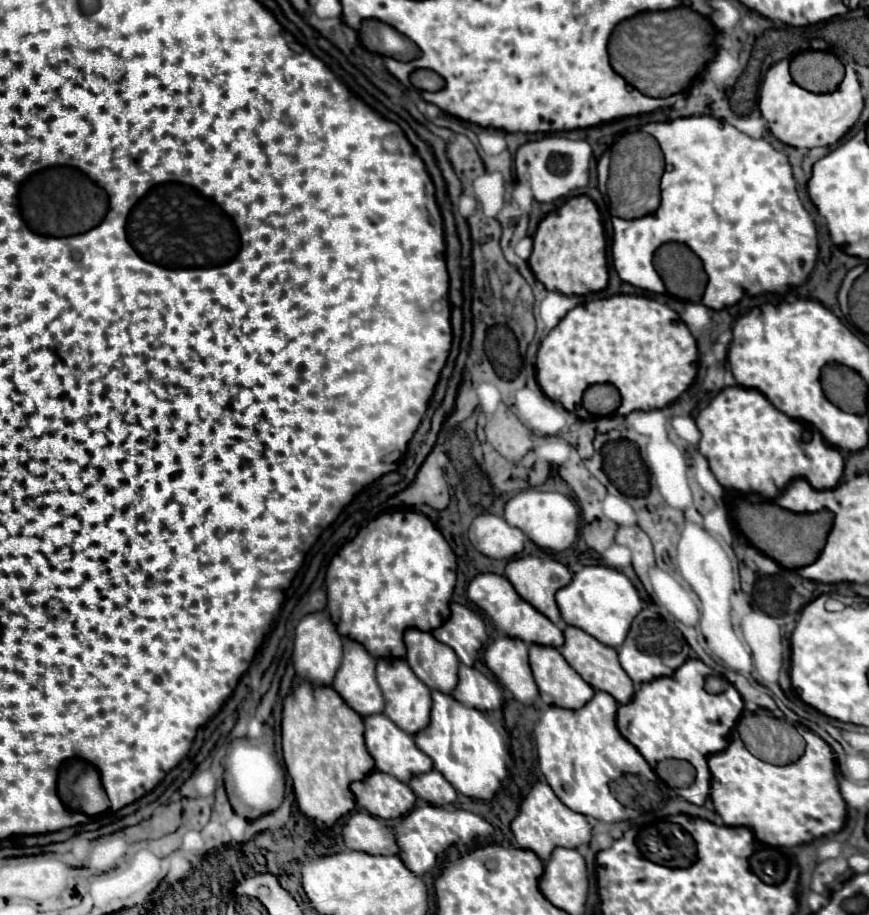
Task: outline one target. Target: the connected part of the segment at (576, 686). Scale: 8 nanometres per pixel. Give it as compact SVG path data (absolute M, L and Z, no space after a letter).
M530 645L528 659L530 659L530 667L534 673L534 681L538 685L542 703L558 705L564 709L578 709L578 707L584 707L586 701L592 699L594 689L566 663L566 659L558 653L558 649L544 647L544 645Z

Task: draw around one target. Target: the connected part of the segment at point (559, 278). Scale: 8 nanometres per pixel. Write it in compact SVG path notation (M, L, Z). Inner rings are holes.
M586 195L572 197L560 209L548 213L540 221L532 239L534 247L528 265L536 279L548 291L558 291L564 295L584 295L592 291L602 291L608 285L606 239L602 219L594 201Z

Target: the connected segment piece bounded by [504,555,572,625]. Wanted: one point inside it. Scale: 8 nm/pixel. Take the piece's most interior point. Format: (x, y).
(537, 579)

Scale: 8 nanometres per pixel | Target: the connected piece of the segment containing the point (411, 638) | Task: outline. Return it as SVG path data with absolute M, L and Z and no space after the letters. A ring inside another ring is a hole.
M408 629L404 633L406 661L420 681L430 689L452 693L458 683L458 657L450 647L438 643L432 633Z

